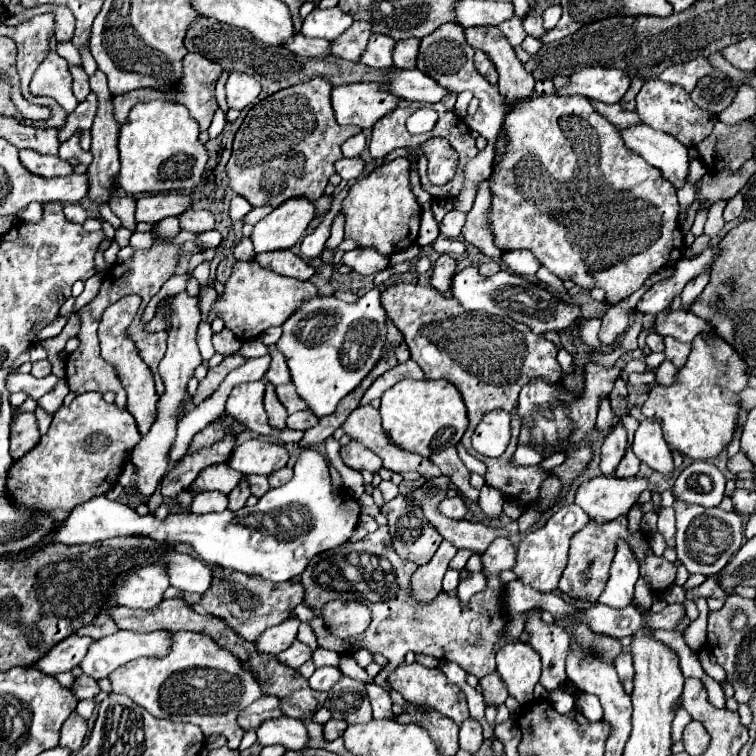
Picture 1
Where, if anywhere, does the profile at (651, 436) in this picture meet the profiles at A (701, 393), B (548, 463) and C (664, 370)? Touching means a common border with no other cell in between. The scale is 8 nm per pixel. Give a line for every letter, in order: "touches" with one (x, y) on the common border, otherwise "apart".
A: touches (662, 431)
B: apart
C: apart

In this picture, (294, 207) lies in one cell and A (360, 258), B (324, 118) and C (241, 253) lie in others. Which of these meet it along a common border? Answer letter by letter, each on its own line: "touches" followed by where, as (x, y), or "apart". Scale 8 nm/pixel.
A: apart
B: touches (294, 197)
C: touches (253, 245)

